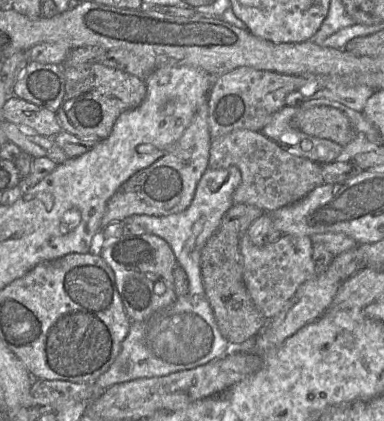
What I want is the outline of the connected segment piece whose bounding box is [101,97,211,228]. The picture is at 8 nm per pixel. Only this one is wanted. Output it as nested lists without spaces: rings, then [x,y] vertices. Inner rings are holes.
[[[208,97],[198,106],[189,125],[164,156],[123,183],[107,204],[101,228],[136,214],[169,216],[185,210],[191,203],[196,186],[209,169],[211,135],[208,124]]]

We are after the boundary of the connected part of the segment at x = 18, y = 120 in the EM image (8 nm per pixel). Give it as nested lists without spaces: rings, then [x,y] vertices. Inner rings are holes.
[[[9,94],[6,99],[2,109],[2,118],[48,138],[53,138],[62,130],[55,113],[13,94]]]

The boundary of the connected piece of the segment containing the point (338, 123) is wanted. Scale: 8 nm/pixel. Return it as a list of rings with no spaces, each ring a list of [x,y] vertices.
[[[314,106],[303,110],[290,123],[291,128],[315,137],[324,138],[345,147],[356,137],[348,117],[329,106]]]

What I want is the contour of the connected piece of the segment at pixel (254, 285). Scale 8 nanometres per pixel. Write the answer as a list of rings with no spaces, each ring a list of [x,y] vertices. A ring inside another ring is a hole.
[[[245,233],[239,237],[239,250],[247,291],[255,306],[268,321],[281,312],[302,284],[318,274],[312,260],[312,241],[307,236],[281,235],[274,243],[257,247]]]

